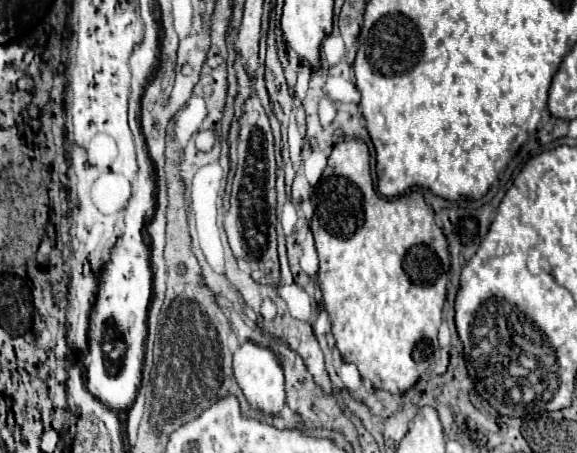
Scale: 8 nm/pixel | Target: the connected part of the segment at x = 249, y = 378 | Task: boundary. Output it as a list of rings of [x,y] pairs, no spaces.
[[[242,343],[234,353],[232,369],[234,379],[252,409],[258,409],[268,415],[280,415],[284,407],[284,373],[276,355],[270,349],[258,347],[256,343]]]

